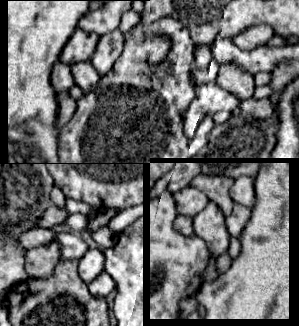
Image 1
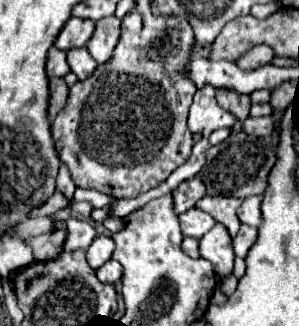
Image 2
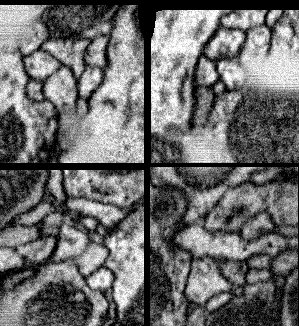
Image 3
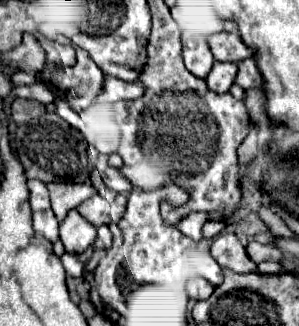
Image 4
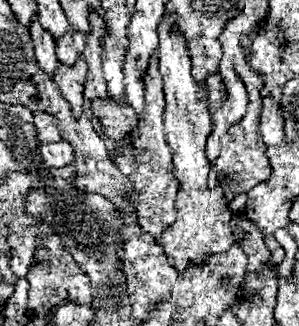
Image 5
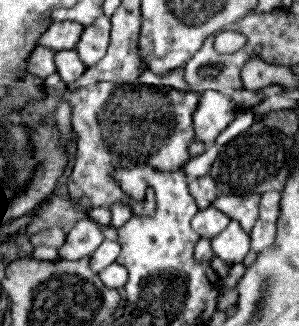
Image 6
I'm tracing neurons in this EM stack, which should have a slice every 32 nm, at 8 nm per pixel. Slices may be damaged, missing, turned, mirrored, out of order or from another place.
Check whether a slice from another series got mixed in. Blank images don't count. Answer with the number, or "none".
5

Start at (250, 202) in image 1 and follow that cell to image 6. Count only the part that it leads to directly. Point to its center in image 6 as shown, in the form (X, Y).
(270, 206)

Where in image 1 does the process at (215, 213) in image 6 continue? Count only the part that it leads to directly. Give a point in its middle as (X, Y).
(189, 202)

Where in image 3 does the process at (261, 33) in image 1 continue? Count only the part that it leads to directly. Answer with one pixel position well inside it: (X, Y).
(260, 225)

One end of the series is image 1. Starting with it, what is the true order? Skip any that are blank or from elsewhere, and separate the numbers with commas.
1, 2, 3, 4, 6

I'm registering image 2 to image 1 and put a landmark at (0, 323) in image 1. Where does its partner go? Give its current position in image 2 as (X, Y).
(10, 309)

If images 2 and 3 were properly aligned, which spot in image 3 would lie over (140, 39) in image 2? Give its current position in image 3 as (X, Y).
(290, 49)

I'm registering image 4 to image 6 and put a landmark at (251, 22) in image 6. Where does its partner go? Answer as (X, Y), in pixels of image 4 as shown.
(32, 8)

